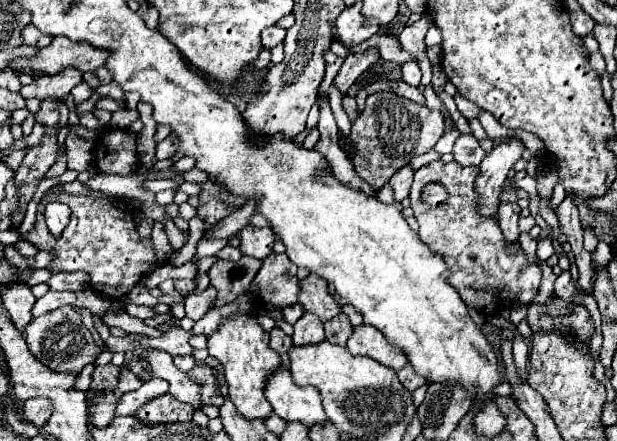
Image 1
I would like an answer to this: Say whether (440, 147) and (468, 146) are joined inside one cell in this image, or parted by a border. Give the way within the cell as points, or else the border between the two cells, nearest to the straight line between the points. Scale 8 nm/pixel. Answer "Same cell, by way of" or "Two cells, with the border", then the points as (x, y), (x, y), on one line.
Two cells, with the border (452, 153), (453, 147), (455, 146), (457, 139), (462, 134)

